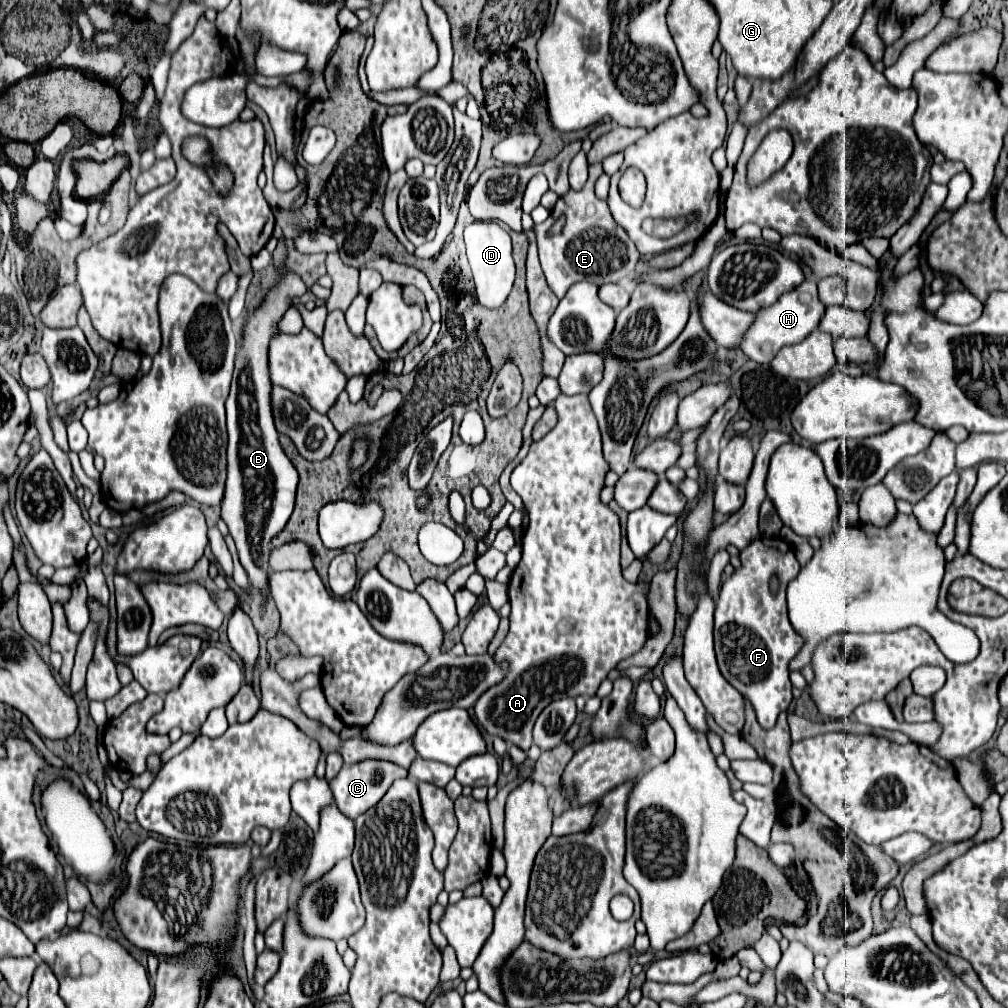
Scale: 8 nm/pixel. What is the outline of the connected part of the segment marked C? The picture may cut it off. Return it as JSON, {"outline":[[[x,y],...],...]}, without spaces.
{"outline":[[[366,760],[366,762],[358,762],[354,766],[344,766],[338,772],[338,776],[332,780],[334,800],[336,800],[338,808],[342,810],[342,814],[346,814],[348,818],[354,820],[360,814],[364,814],[368,808],[378,804],[396,778],[406,778],[406,776],[408,776],[406,768],[392,764],[392,762],[382,762],[382,760]]]}

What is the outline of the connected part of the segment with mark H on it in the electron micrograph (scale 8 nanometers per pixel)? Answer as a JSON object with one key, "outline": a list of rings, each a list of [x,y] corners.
{"outline":[[[804,280],[798,288],[782,294],[772,306],[766,306],[758,312],[754,312],[754,322],[748,326],[748,330],[742,334],[738,348],[754,362],[758,364],[768,364],[774,354],[788,344],[798,344],[810,330],[818,326],[818,318],[822,314],[822,302],[818,302],[818,292],[816,292],[816,282],[814,280]]]}

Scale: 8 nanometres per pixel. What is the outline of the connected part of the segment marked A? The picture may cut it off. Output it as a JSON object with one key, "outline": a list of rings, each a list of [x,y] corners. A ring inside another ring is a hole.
{"outline":[[[560,394],[554,402],[554,410],[558,414],[558,422],[556,426],[538,442],[534,442],[526,454],[526,458],[520,462],[520,466],[514,468],[512,472],[512,486],[514,490],[518,492],[518,496],[522,498],[526,510],[528,510],[528,516],[530,516],[530,526],[528,530],[524,532],[522,536],[522,558],[520,558],[520,564],[514,568],[512,572],[512,578],[510,578],[510,584],[508,584],[508,598],[510,598],[510,632],[506,636],[506,640],[500,644],[500,648],[496,650],[494,654],[494,662],[508,662],[508,672],[504,676],[502,682],[498,682],[496,686],[488,688],[474,704],[474,716],[476,716],[476,722],[482,730],[486,730],[492,738],[494,736],[500,736],[504,742],[508,744],[516,744],[518,748],[522,748],[524,752],[528,752],[528,748],[532,746],[532,726],[538,718],[538,714],[554,700],[560,700],[560,698],[576,698],[576,696],[594,696],[600,682],[608,676],[608,672],[624,658],[636,654],[638,650],[642,650],[646,638],[648,638],[648,602],[646,602],[646,592],[648,592],[648,582],[642,582],[639,580],[636,584],[632,582],[626,582],[620,574],[620,524],[618,524],[618,516],[600,502],[598,494],[602,490],[602,484],[604,484],[604,476],[608,472],[608,466],[606,466],[606,460],[602,456],[602,442],[600,442],[600,430],[598,430],[598,422],[594,418],[594,412],[590,408],[590,402],[588,402],[588,394],[576,394],[576,396],[564,396]]]}

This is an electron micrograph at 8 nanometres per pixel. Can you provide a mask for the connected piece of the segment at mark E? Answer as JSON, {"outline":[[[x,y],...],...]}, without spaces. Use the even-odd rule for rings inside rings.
{"outline":[[[590,164],[590,176],[582,190],[568,190],[562,194],[552,208],[546,222],[536,224],[532,230],[538,240],[538,256],[546,276],[548,286],[558,298],[564,298],[566,290],[574,282],[596,282],[598,286],[608,282],[624,282],[634,274],[636,264],[640,260],[638,248],[630,244],[626,232],[614,222],[608,206],[604,200],[598,200],[594,194],[594,182],[602,174],[602,164]],[[558,216],[566,216],[566,226],[556,236],[546,236],[548,228],[556,222]]]}

